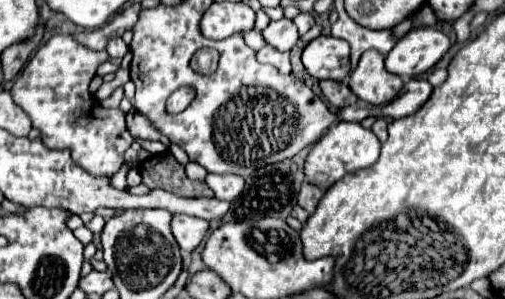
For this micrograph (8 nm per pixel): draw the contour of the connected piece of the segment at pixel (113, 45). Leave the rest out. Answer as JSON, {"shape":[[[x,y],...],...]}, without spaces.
{"shape":[[[115,37],[115,39],[111,39],[111,43],[107,45],[107,53],[109,53],[109,57],[119,57],[119,59],[123,59],[123,57],[129,53],[129,47],[127,47],[127,43],[125,43],[121,37]]]}

